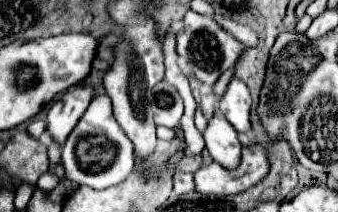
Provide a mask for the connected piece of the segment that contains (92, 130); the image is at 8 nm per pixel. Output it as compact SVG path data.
M107 94L95 96L63 146L63 166L67 178L77 184L103 190L123 182L133 172L133 164L135 164L133 142L125 136L123 128L117 124L109 96Z

